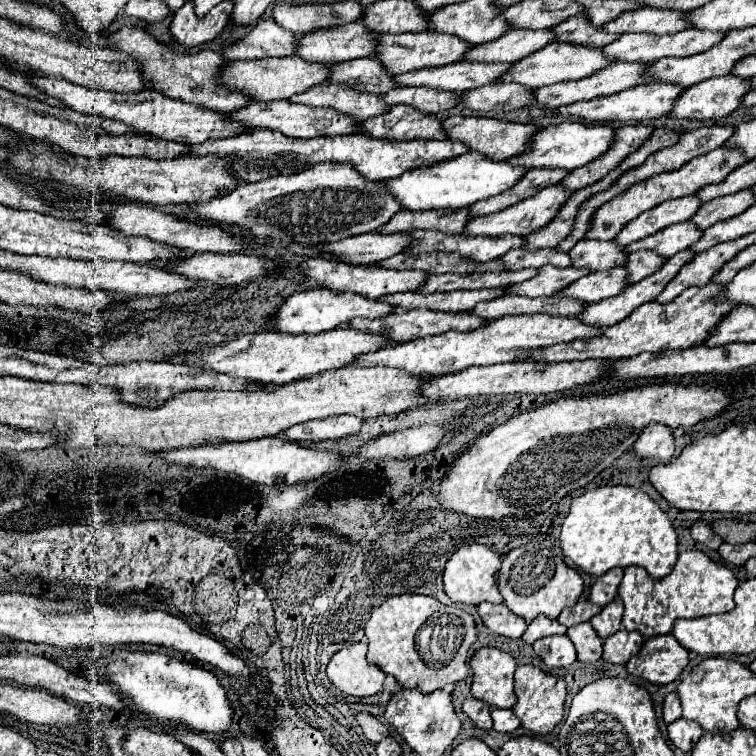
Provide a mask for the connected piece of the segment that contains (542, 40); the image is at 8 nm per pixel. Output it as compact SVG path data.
M508 30L498 40L470 46L464 54L466 62L518 62L520 58L532 54L536 48L552 42L550 30Z

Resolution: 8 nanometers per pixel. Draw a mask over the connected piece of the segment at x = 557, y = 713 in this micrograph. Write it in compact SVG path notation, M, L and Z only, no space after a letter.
M522 664L516 668L514 676L514 692L518 702L514 704L512 712L518 716L524 728L528 728L534 734L548 734L554 730L554 726L564 716L564 700L566 700L566 682L558 676L552 676L544 670L540 670L534 664Z

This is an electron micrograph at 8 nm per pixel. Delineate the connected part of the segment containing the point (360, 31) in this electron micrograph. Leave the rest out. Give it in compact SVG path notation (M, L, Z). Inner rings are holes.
M362 22L312 30L296 38L296 56L324 66L364 58L372 56L372 38L376 36L368 34Z

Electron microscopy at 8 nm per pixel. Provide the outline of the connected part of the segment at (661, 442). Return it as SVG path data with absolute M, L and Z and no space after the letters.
M648 424L634 442L632 452L640 458L658 458L662 462L670 462L674 456L672 430L662 424Z

